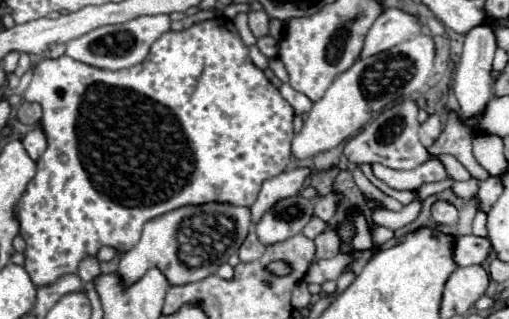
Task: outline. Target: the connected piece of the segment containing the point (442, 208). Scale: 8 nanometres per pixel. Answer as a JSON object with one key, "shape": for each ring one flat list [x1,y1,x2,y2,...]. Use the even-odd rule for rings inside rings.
{"shape":[[435,202,433,204,433,220,443,224,443,226,453,226,457,222,459,214,457,208,449,202]]}

